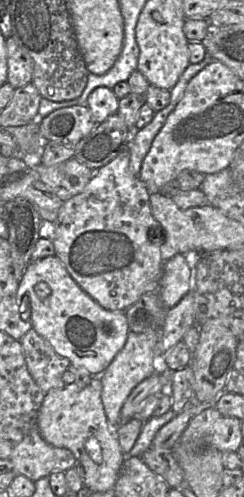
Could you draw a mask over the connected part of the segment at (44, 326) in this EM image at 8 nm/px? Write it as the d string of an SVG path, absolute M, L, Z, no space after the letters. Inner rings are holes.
M56 255L31 261L28 264L17 288L19 304L23 295L29 297L31 311L29 318L32 328L45 338L58 354L69 359L73 366L84 367L93 376L100 376L106 370L127 340L130 330L125 311L110 311L100 306L70 276ZM41 282L46 283L51 289L50 295L46 298L38 297L35 292L35 286Z

